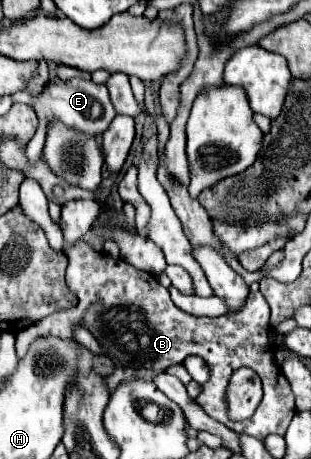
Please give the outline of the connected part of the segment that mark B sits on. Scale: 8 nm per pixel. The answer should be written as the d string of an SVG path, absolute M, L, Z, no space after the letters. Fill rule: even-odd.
M84 240L76 241L73 245L64 243L63 248L65 256L69 258L67 286L77 296L77 304L71 310L51 314L39 324L21 330L17 334L19 358L25 356L29 344L35 340L35 334L55 334L69 338L73 336L73 324L79 322L97 338L97 342L105 348L105 354L115 364L115 370L105 376L107 390L113 392L121 382L151 382L169 366L181 364L189 354L197 354L209 362L211 378L196 400L211 418L223 422L235 432L243 432L259 440L269 434L283 436L287 432L287 426L295 416L295 402L287 378L273 360L269 304L261 292L249 296L247 306L239 312L215 318L191 316L171 302L169 290L161 286L153 274L137 270L123 260L115 260L105 252L95 252ZM241 366L253 368L263 380L263 404L259 404L250 419L235 422L227 416L227 404L223 396L231 374Z

